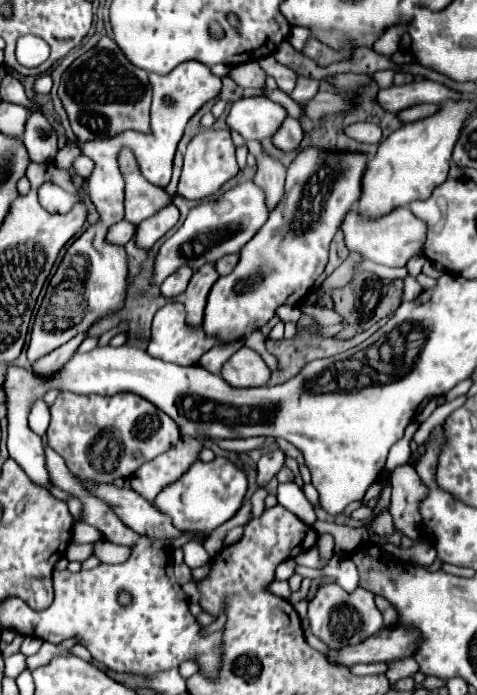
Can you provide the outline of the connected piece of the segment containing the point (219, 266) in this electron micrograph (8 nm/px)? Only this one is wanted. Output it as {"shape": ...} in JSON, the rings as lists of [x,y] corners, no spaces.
{"shape":[[[226,255],[226,257],[222,257],[220,261],[216,261],[214,267],[216,267],[218,275],[228,275],[228,273],[234,269],[236,263],[238,263],[238,255]]]}

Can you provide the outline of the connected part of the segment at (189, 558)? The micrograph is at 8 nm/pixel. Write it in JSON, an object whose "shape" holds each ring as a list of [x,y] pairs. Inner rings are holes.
{"shape":[[[186,543],[184,547],[184,563],[194,569],[194,567],[202,567],[210,561],[210,555],[206,553],[206,549],[200,543]]]}

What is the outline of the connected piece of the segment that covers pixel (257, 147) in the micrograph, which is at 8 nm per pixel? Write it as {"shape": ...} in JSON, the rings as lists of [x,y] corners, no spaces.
{"shape":[[[248,141],[246,145],[248,145],[248,151],[256,157],[256,165],[258,165],[254,183],[264,189],[268,209],[274,209],[278,205],[278,201],[284,197],[286,167],[278,159],[266,155],[260,141]]]}

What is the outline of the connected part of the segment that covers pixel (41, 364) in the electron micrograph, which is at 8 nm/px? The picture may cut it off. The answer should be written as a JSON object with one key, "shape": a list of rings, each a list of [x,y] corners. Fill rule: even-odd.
{"shape":[[[86,333],[82,335],[76,335],[74,339],[70,339],[68,343],[64,343],[62,347],[58,347],[56,351],[44,355],[42,359],[38,359],[32,369],[38,373],[38,375],[54,375],[56,371],[60,371],[60,367],[64,367],[64,363],[74,355],[76,347],[86,339]]]}

